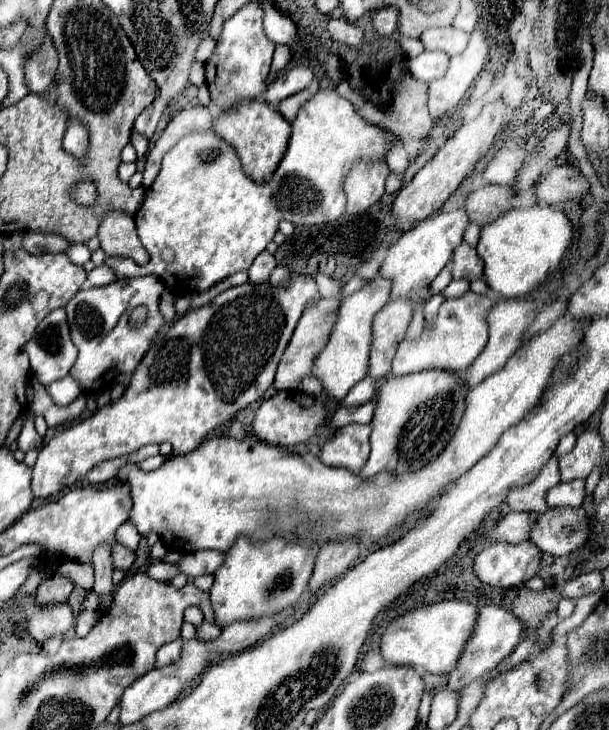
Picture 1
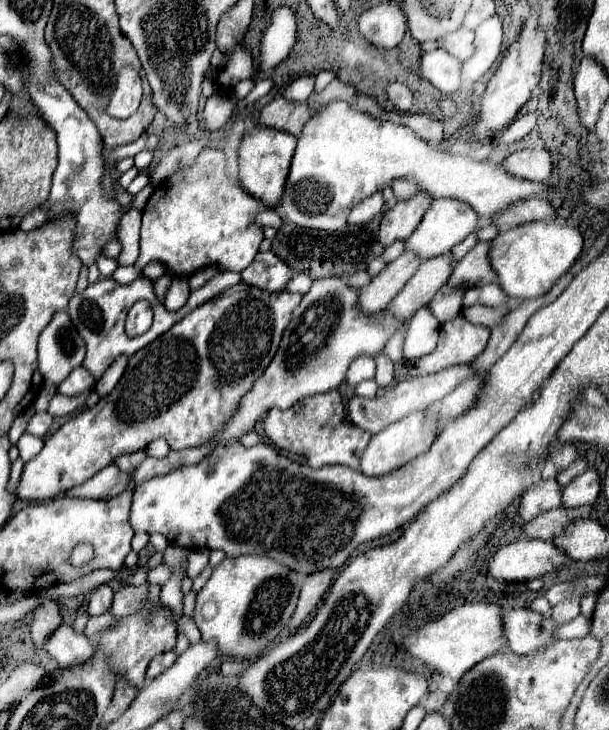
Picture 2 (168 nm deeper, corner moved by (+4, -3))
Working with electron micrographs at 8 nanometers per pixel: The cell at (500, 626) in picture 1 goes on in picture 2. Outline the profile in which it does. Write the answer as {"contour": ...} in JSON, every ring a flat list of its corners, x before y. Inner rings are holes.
{"contour":[[518,609,502,613,502,629,506,649,516,655,528,655,554,641,552,633,556,625,552,619,544,619,532,609]]}

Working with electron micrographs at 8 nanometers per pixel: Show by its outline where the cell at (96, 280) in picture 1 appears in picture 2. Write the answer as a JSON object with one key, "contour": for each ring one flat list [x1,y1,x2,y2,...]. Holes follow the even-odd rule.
{"contour":[[118,267,118,269,110,275,110,279,118,281,118,283,130,283,130,281,134,281,136,277,142,277,142,271,136,271,134,267]]}

